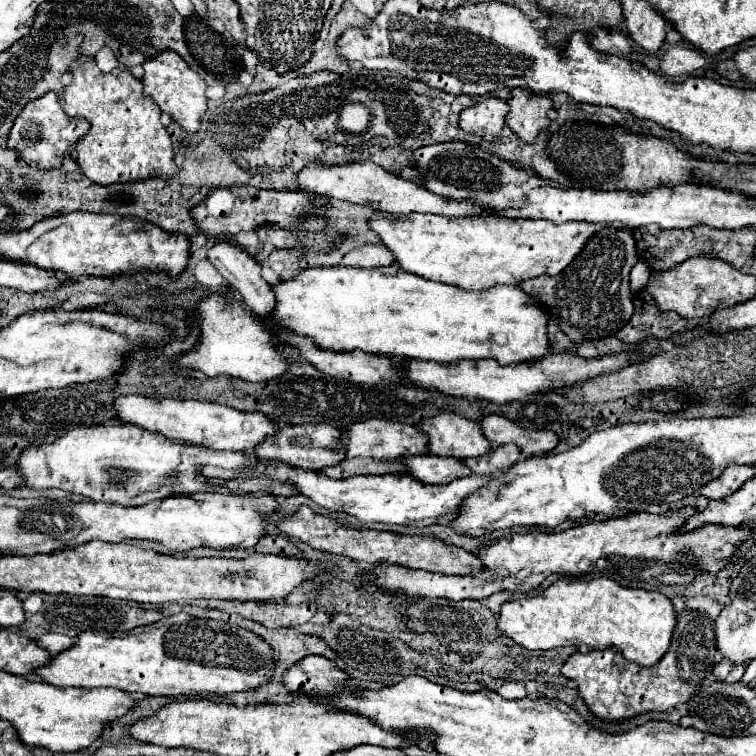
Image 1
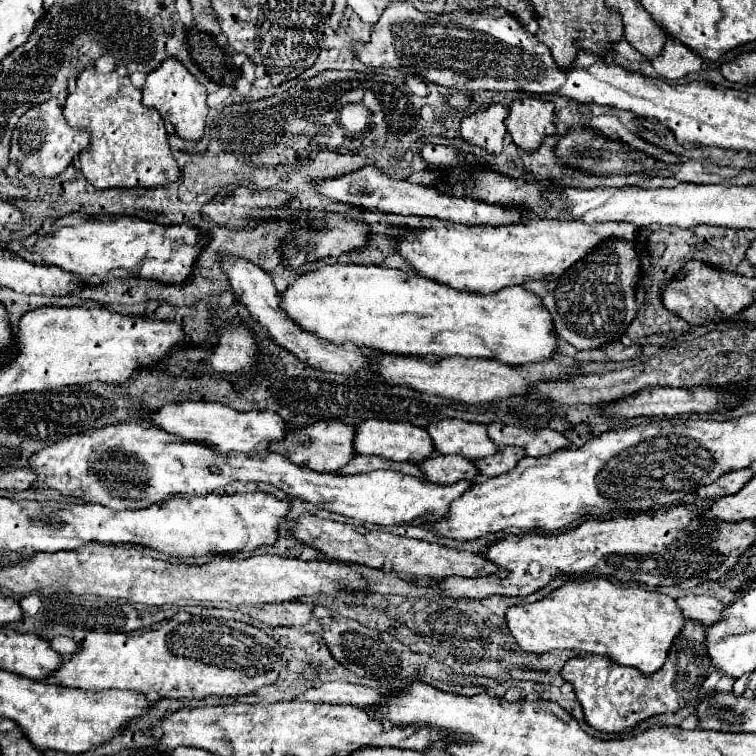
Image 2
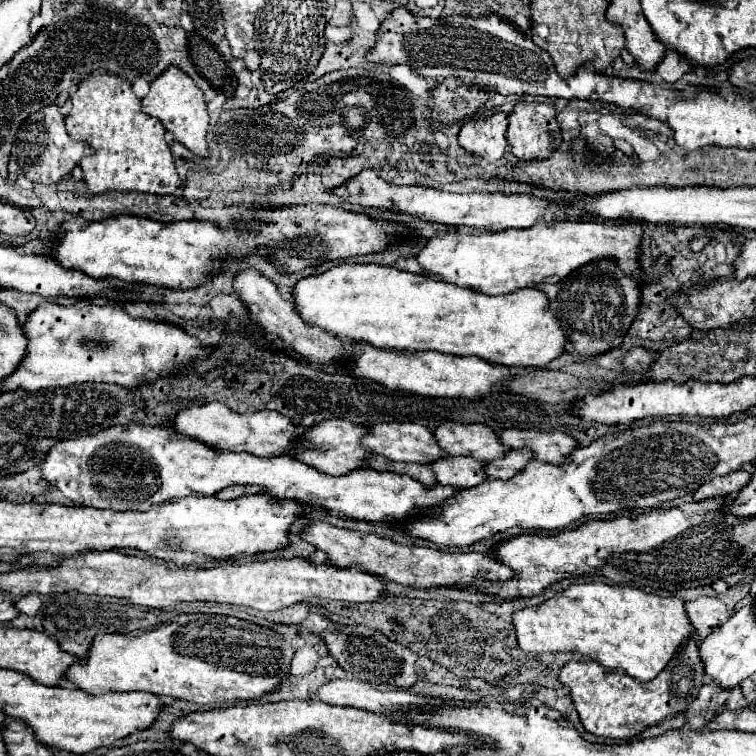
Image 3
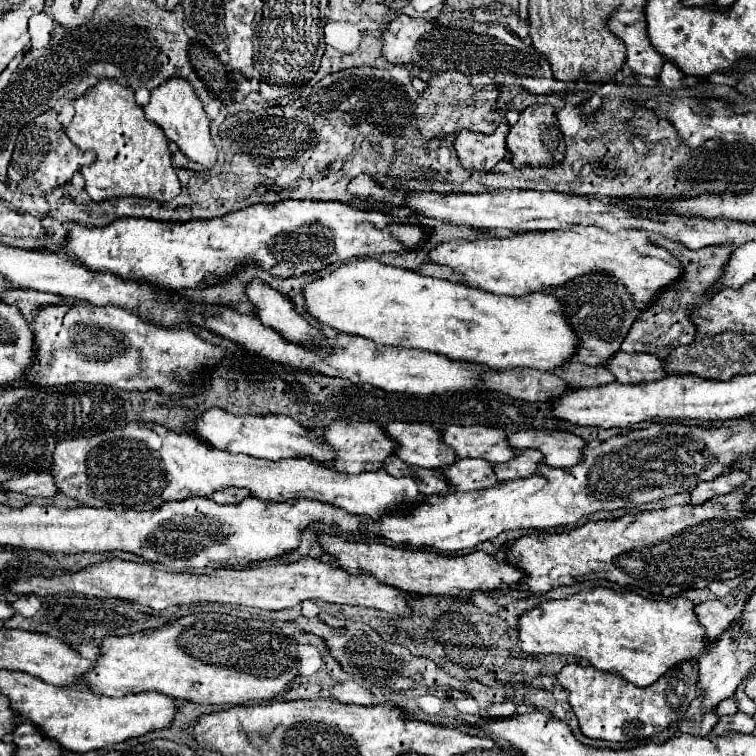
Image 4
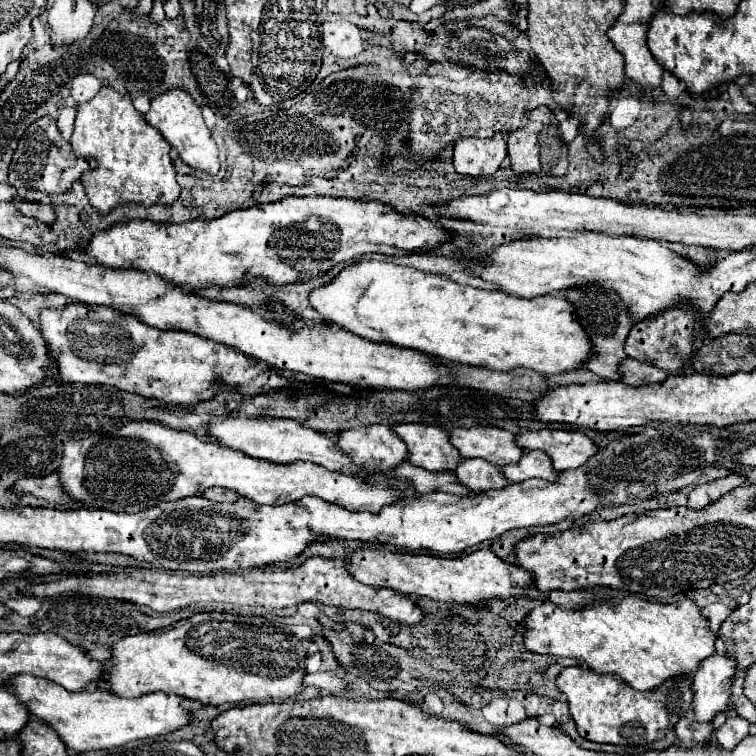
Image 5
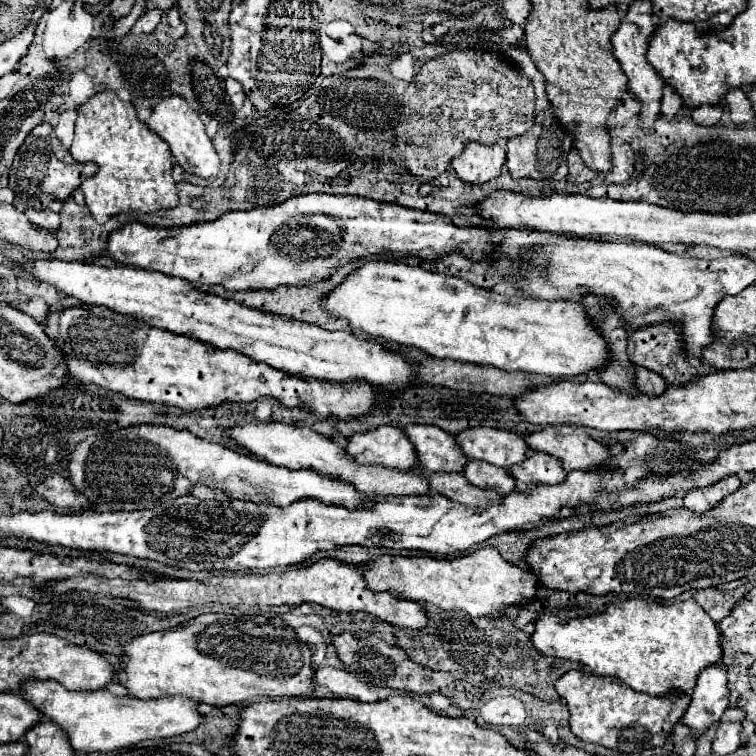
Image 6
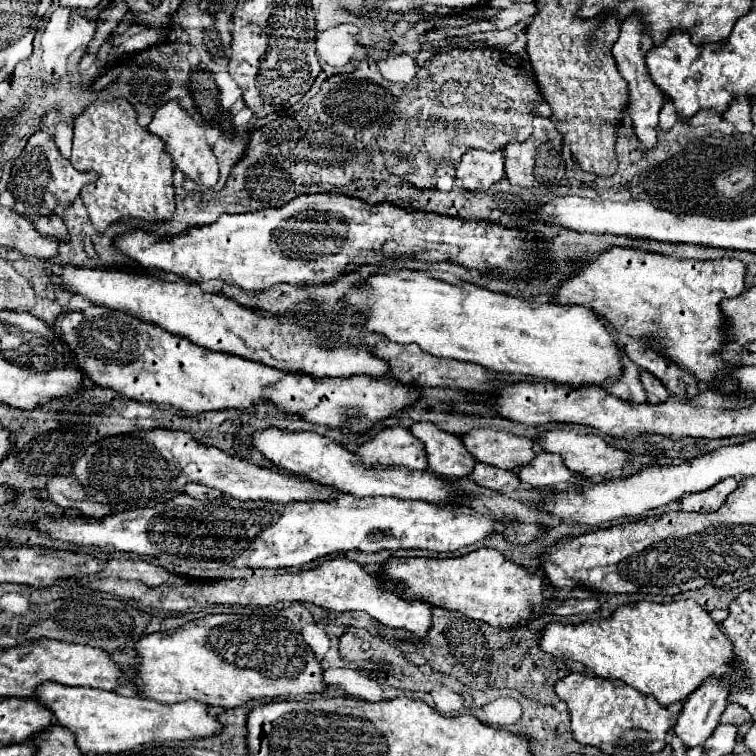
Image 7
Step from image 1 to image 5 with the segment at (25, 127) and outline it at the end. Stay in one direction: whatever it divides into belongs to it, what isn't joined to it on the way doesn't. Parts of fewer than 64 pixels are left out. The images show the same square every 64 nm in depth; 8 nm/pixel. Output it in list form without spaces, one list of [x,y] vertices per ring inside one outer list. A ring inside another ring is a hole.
[[[48,116],[36,120],[26,134],[22,136],[14,158],[12,158],[12,168],[8,172],[8,184],[14,186],[16,190],[38,190],[42,194],[64,194],[72,188],[74,180],[78,180],[84,172],[94,170],[96,160],[84,158],[78,160],[70,148],[70,144],[62,138],[62,134],[56,128],[56,122]]]

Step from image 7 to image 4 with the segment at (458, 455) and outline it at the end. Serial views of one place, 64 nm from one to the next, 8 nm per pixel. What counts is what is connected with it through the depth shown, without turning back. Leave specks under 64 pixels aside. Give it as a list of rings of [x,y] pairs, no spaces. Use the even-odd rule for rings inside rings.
[[[388,422],[384,430],[402,446],[396,450],[396,456],[412,466],[438,470],[456,462],[454,448],[444,444],[442,434],[428,424]]]

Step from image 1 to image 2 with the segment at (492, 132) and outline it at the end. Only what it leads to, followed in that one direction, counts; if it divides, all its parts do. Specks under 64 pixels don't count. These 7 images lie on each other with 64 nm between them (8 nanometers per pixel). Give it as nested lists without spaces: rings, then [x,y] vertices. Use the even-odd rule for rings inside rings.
[[[492,104],[482,112],[462,118],[460,138],[472,146],[484,148],[488,154],[500,154],[504,150],[506,116],[508,108],[504,108],[502,104]]]

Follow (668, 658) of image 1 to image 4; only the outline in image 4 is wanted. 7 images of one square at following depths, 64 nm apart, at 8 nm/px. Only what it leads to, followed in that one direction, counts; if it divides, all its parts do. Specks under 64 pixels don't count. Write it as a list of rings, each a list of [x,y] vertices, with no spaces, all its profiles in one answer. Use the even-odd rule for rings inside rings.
[[[694,662],[668,670],[656,684],[648,688],[636,688],[614,672],[600,672],[592,666],[566,664],[558,674],[558,684],[570,692],[568,702],[580,722],[582,734],[610,742],[638,742],[662,732],[672,722],[678,722],[688,710],[690,702],[698,696]]]

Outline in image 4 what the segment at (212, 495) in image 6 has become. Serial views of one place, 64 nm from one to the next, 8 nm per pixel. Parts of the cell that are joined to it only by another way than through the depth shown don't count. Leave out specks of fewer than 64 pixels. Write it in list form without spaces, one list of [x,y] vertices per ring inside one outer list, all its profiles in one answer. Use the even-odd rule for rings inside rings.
[[[226,488],[226,490],[216,490],[210,498],[218,504],[236,504],[240,500],[244,500],[248,494],[244,492],[244,488]]]

